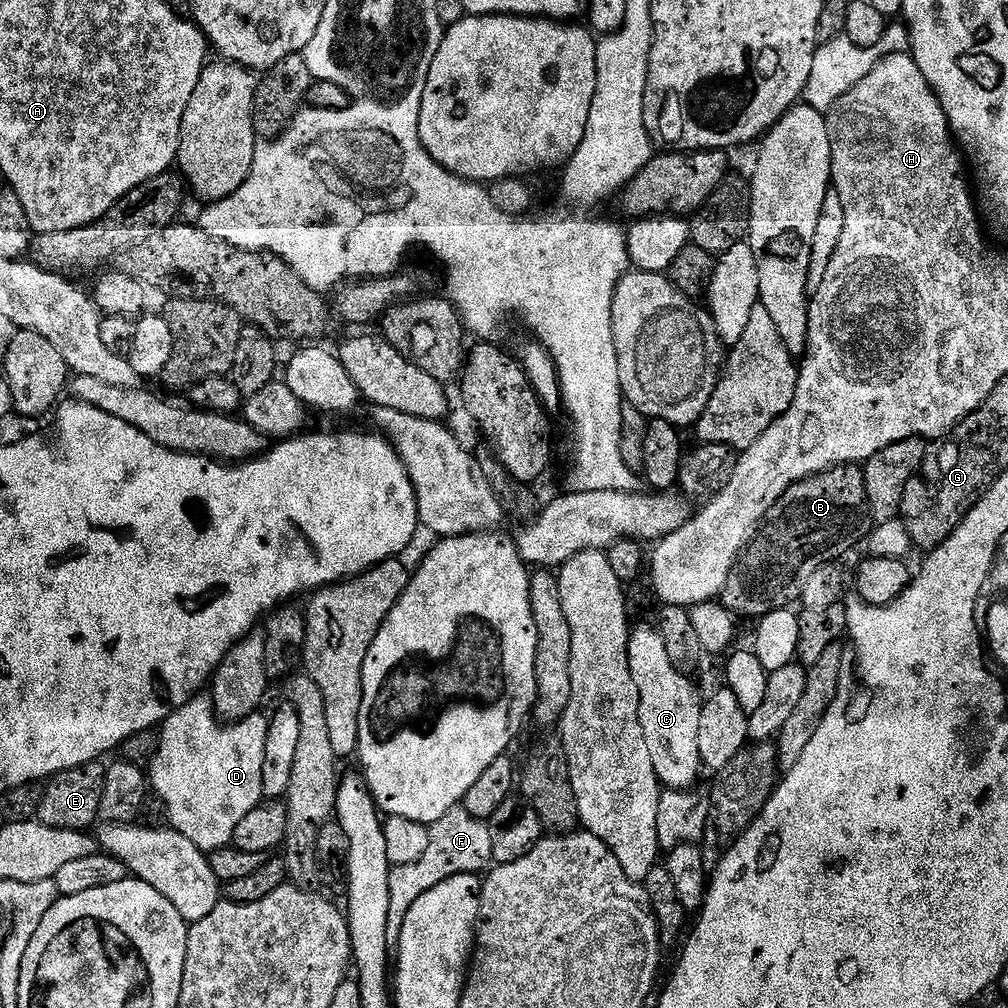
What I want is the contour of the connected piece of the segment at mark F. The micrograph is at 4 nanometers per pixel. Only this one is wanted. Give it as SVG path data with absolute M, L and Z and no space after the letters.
M463 806L451 808L449 812L442 814L442 818L438 818L438 822L430 825L428 833L430 834L430 846L426 846L426 854L422 854L422 858L418 858L418 862L410 862L410 866L393 867L390 874L389 937L399 937L402 922L406 918L410 906L414 906L414 902L418 902L418 898L422 898L422 894L426 894L426 890L434 890L434 886L438 886L438 882L446 882L446 878L454 878L463 872L480 874L493 867L494 861L490 850L490 830L487 823L471 816Z

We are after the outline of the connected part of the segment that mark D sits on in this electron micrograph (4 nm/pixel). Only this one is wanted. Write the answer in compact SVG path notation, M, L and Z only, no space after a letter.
M197 694L159 725L160 745L150 761L151 791L160 795L172 819L171 827L205 854L229 847L238 822L265 799L262 757L266 754L268 721L267 715L257 714L222 726L211 699Z

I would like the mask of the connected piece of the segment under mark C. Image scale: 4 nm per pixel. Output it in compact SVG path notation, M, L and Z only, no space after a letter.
M636 626L631 629L628 638L628 661L630 674L638 686L638 714L642 722L642 738L650 749L650 762L654 762L656 776L665 789L691 789L692 784L702 773L700 751L698 750L698 718L702 707L701 697L696 697L696 688L683 672L674 670L674 662L666 654L666 642L662 642L659 631L652 626Z

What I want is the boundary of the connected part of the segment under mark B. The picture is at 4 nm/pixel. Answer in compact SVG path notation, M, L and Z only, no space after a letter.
M842 464L839 468L831 468L819 472L817 476L806 478L790 486L790 490L786 490L786 494L782 494L778 502L774 502L764 523L748 541L748 547L741 552L739 560L733 566L726 586L720 591L719 603L740 618L751 612L758 612L763 617L772 611L787 609L799 601L810 574L814 574L820 564L837 563L841 559L839 556L846 555L859 540L861 543L862 538L867 537L873 527L868 514L863 467Z

